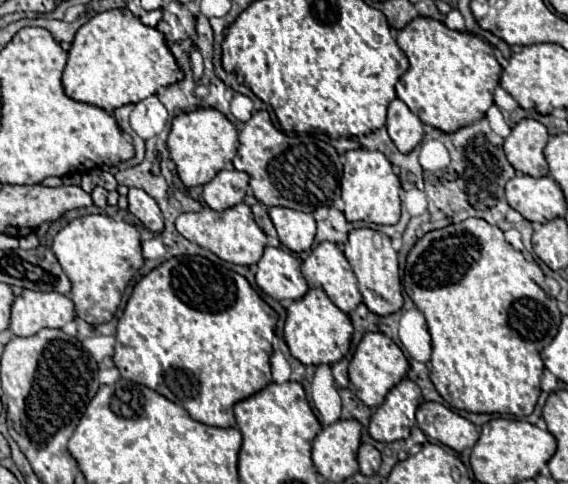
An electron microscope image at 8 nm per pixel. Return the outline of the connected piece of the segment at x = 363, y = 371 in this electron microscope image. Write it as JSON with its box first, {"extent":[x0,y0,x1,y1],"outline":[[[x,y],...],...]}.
{"extent":[348,333,410,407],"outline":[[[366,333],[362,337],[362,341],[358,343],[354,355],[352,355],[352,361],[348,365],[348,375],[350,375],[350,389],[356,393],[356,397],[360,397],[368,407],[378,407],[382,405],[386,393],[402,379],[406,377],[410,365],[408,365],[408,359],[404,357],[402,349],[392,341],[388,339],[386,335],[382,333]]]}

